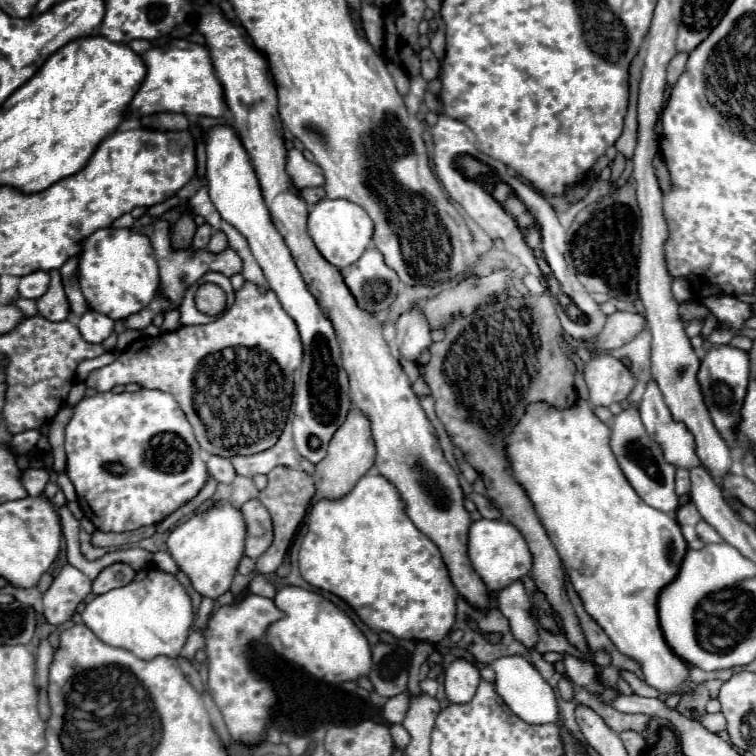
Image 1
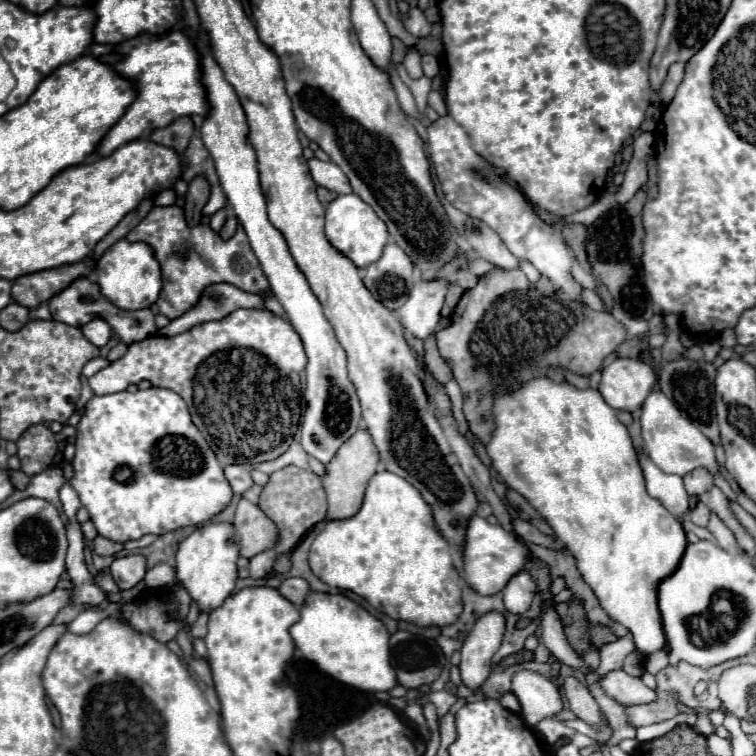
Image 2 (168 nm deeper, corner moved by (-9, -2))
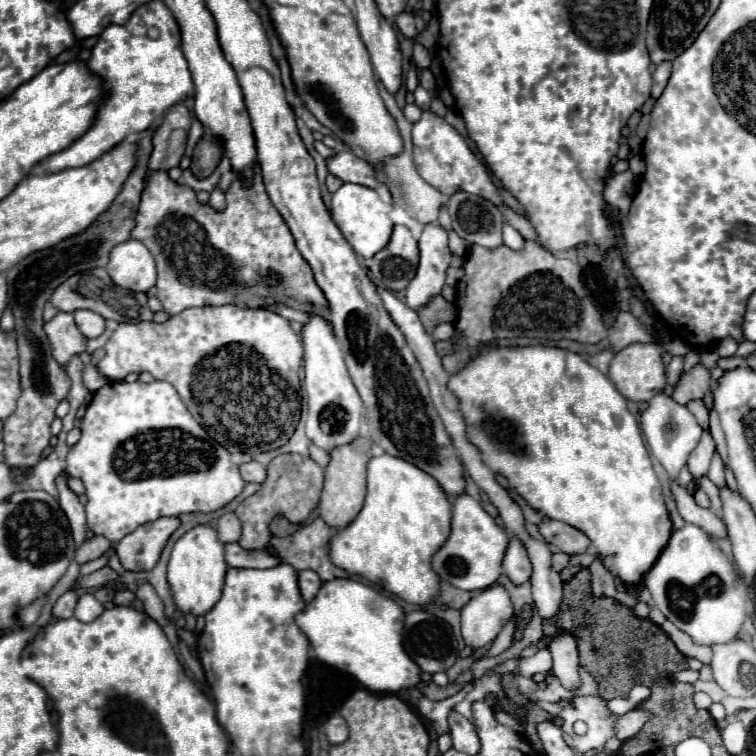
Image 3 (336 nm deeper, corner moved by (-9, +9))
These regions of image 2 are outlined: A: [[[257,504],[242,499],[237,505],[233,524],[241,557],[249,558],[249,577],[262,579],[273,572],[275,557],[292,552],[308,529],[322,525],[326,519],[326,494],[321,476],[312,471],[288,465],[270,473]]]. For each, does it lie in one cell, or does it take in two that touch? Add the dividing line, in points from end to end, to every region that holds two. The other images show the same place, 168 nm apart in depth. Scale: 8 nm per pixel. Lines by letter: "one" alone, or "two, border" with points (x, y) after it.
A: two, border (257, 503), (257, 506), (275, 526), (277, 538), (271, 547), (248, 557)

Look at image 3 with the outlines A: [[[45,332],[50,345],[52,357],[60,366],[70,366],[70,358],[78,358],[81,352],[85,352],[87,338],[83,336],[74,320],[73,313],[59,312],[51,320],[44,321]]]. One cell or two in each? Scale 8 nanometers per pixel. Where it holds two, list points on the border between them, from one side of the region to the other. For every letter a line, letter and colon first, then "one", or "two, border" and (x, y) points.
A: one

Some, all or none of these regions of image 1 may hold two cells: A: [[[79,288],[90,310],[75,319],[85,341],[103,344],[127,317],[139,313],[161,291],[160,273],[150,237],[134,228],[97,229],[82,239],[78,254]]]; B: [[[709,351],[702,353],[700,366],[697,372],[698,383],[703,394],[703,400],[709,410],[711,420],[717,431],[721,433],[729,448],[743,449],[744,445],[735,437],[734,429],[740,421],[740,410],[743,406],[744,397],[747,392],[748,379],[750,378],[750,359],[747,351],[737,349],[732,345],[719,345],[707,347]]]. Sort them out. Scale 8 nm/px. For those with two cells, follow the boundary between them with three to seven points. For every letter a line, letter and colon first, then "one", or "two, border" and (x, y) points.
A: two, border (91, 309), (103, 312), (117, 324)
B: one

